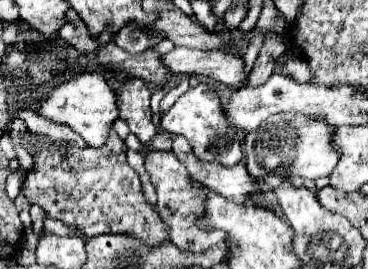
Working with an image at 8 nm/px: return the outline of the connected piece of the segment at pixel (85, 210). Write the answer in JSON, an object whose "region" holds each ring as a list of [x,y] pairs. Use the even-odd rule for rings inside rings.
{"region":[[[110,131],[108,143],[104,147],[92,149],[80,149],[72,143],[56,143],[56,145],[70,145],[70,151],[66,157],[62,157],[56,147],[48,147],[42,151],[42,155],[34,157],[36,163],[36,171],[26,175],[26,183],[24,183],[24,195],[28,197],[30,203],[40,205],[48,217],[60,219],[76,229],[80,229],[88,239],[102,235],[102,233],[126,233],[132,235],[136,239],[140,239],[144,245],[148,247],[158,247],[168,239],[168,225],[158,217],[158,213],[154,211],[154,207],[150,207],[144,199],[142,193],[142,185],[140,185],[140,177],[138,173],[128,165],[126,161],[126,145],[124,141],[116,135],[116,131]]]}

